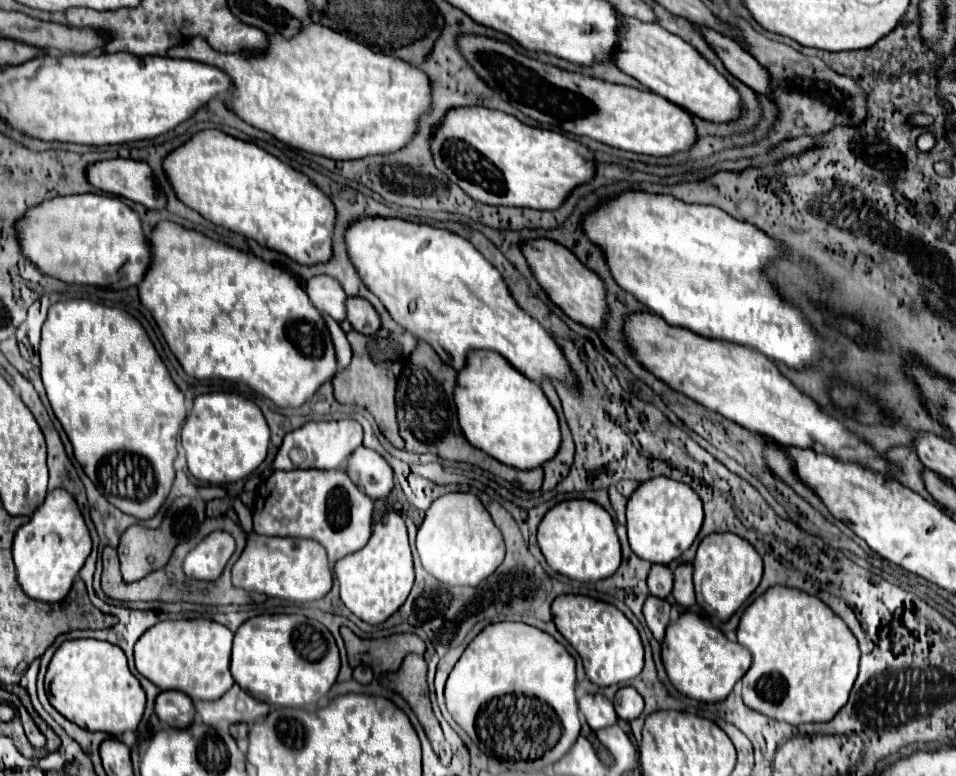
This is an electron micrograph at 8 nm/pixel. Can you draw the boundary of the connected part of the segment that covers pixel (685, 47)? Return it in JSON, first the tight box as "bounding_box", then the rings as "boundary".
{"bounding_box":[614,18,746,124],"boundary":[[[630,18],[622,20],[620,38],[622,40],[614,54],[614,64],[652,92],[708,122],[722,124],[742,118],[746,104],[740,92],[694,46],[684,42],[680,36],[670,34],[658,24],[644,24]]]}

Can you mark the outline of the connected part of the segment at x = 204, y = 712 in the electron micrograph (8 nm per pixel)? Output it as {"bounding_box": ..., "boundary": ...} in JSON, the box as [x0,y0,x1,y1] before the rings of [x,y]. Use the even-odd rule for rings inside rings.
{"bounding_box":[196,684,268,724],"boundary":[[[234,684],[220,700],[214,702],[196,702],[196,712],[202,718],[204,724],[218,724],[220,720],[226,720],[230,724],[254,724],[256,720],[264,718],[268,714],[268,704],[254,700],[238,684]]]}

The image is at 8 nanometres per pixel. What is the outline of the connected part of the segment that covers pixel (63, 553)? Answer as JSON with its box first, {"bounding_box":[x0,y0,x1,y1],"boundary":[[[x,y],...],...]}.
{"bounding_box":[12,488,92,602],"boundary":[[[62,488],[52,490],[44,504],[24,526],[18,528],[14,536],[12,558],[16,566],[16,580],[30,598],[40,602],[60,602],[68,594],[78,570],[84,566],[90,548],[92,540],[76,500]]]}

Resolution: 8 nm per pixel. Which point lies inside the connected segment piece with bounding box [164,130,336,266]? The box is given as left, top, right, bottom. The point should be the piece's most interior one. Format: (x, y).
(236, 184)

